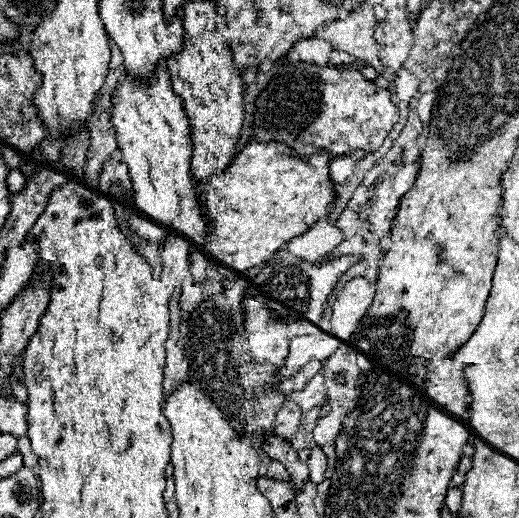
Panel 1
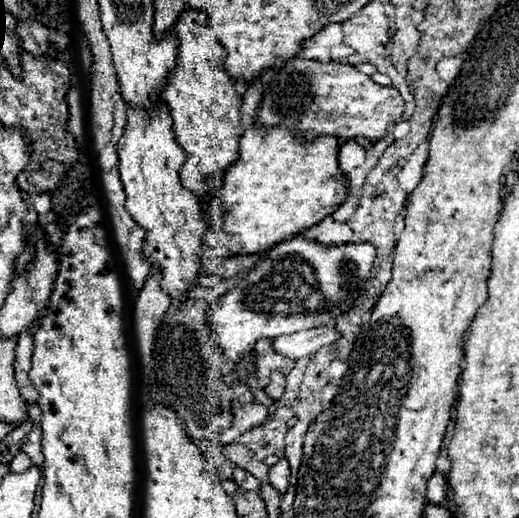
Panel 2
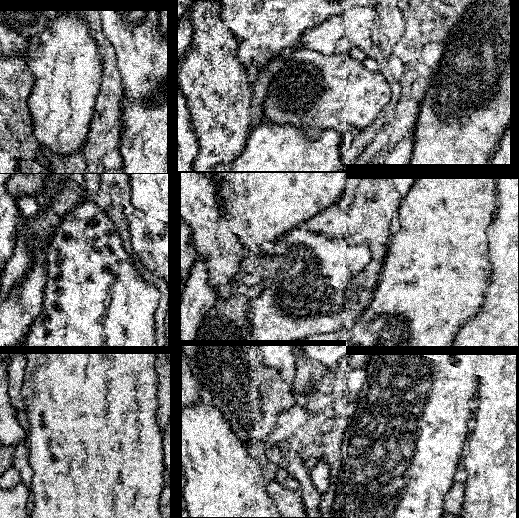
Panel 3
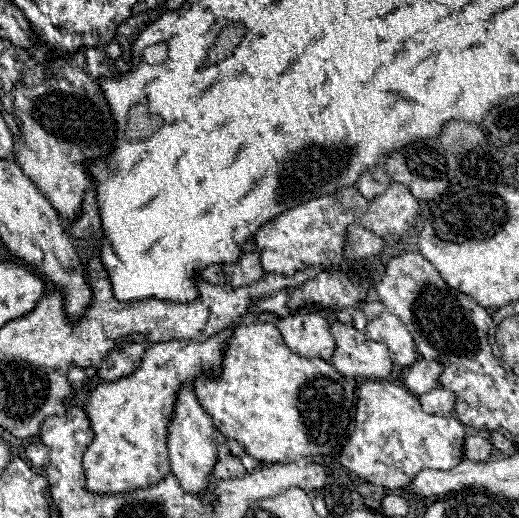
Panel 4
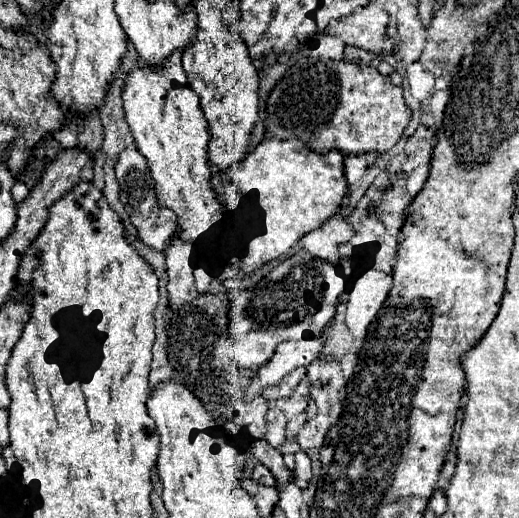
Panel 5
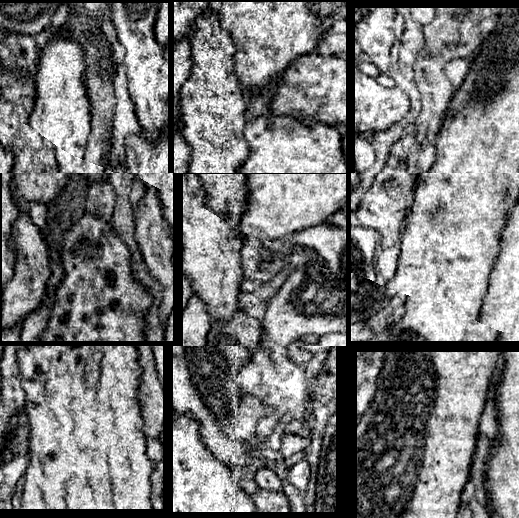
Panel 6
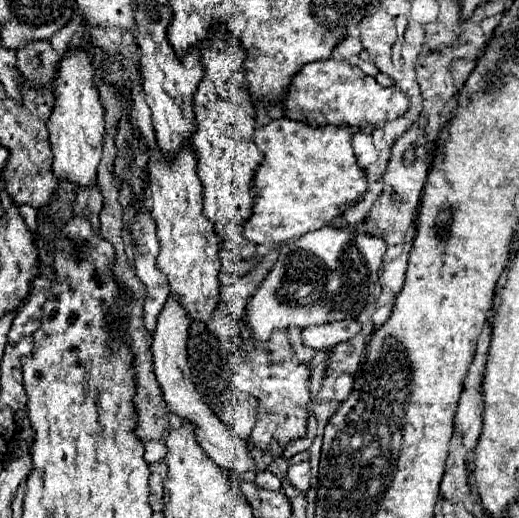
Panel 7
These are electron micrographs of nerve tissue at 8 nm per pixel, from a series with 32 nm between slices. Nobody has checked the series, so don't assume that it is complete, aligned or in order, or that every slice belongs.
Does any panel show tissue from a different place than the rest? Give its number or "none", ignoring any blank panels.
4

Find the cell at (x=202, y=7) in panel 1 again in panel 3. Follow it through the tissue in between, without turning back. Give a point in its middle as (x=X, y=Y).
(x=215, y=84)

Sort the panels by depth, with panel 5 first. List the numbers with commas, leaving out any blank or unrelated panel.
5, 1, 3, 2, 6, 7

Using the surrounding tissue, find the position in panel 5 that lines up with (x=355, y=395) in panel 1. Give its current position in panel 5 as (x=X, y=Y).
(x=338, y=402)

